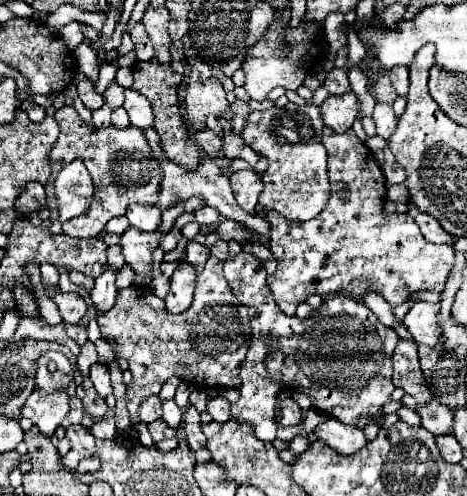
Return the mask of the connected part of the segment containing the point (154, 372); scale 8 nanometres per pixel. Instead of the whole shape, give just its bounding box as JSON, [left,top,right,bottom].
[97,256,251,426]

